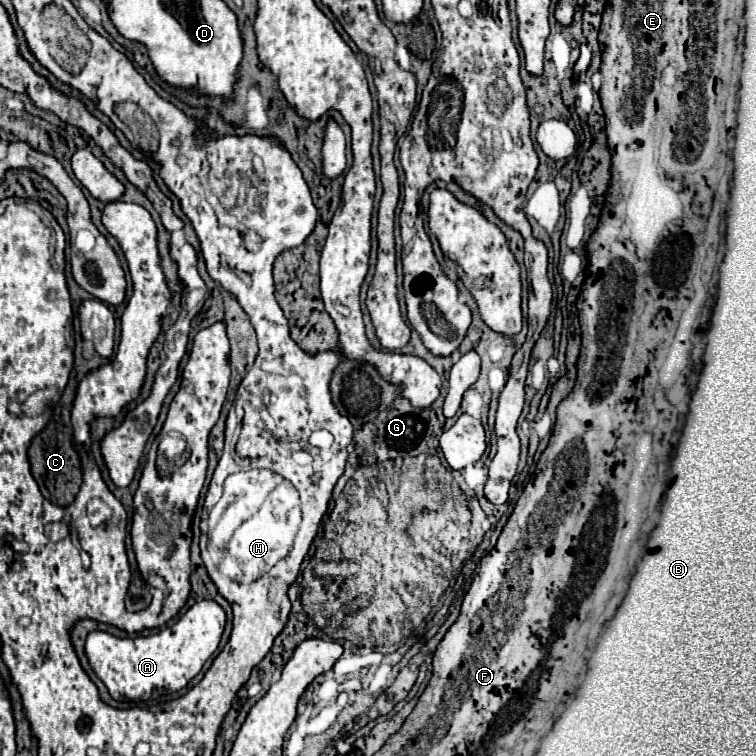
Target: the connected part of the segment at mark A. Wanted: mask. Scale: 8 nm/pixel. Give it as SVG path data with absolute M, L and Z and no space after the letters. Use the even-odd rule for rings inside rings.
M199 601L181 619L183 631L171 625L159 633L133 639L119 639L101 631L87 635L85 653L89 657L89 665L115 701L125 697L135 702L147 702L157 698L157 689L179 691L201 671L203 663L213 655L221 641L225 611L215 601Z

